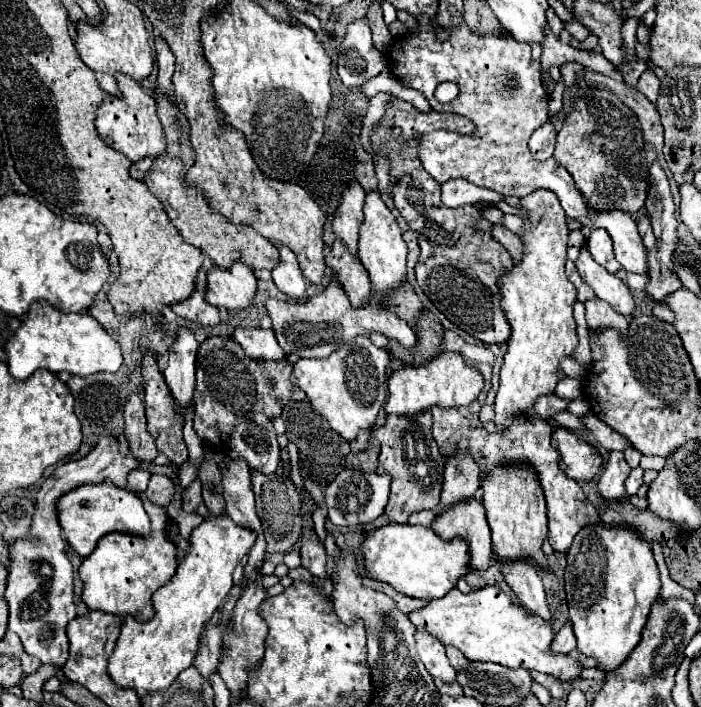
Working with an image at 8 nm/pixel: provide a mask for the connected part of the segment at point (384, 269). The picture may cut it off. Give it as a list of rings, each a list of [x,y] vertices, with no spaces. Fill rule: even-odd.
[[[378,188],[366,192],[364,198],[364,222],[360,226],[360,238],[358,238],[358,258],[364,264],[364,268],[370,274],[370,282],[374,290],[380,290],[388,294],[392,288],[398,288],[400,282],[406,280],[406,242],[402,240],[402,230],[396,224],[396,218],[386,208],[386,204],[380,198]]]

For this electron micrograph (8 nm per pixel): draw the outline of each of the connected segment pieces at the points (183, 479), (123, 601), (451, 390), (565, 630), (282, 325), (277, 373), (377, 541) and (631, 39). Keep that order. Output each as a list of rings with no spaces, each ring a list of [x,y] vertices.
[[[186,460],[186,462],[180,466],[180,486],[186,488],[194,478],[196,478],[196,466],[194,466],[190,460]]]
[[[142,494],[138,496],[142,498],[146,512],[150,516],[152,524],[150,534],[138,536],[128,532],[110,532],[108,536],[100,538],[100,544],[92,550],[92,554],[82,560],[78,574],[84,582],[82,600],[90,610],[104,610],[120,618],[134,616],[136,620],[144,622],[154,616],[150,600],[154,590],[164,586],[174,576],[178,560],[176,560],[176,546],[172,544],[166,532],[166,522],[168,522],[166,510],[150,502]]]
[[[440,352],[420,366],[404,366],[390,374],[388,402],[384,410],[386,414],[402,416],[402,414],[416,414],[430,410],[434,404],[440,404],[442,408],[466,406],[478,398],[482,386],[484,380],[480,370],[468,366],[458,352]]]
[[[566,622],[566,624],[558,630],[558,634],[556,634],[556,640],[552,642],[552,650],[554,650],[554,652],[568,654],[568,652],[572,652],[574,648],[576,648],[576,636],[574,636],[574,632],[572,632],[572,624]]]
[[[330,280],[330,284],[320,294],[308,298],[306,302],[282,302],[276,298],[268,298],[264,304],[272,320],[272,330],[278,338],[280,348],[286,354],[298,354],[300,358],[330,356],[342,342],[352,340],[354,336],[360,334],[368,336],[370,332],[382,332],[386,338],[394,338],[406,348],[412,348],[412,344],[416,344],[414,330],[388,308],[376,304],[364,304],[360,308],[352,308],[338,280]]]
[[[210,336],[200,344],[196,356],[196,388],[194,388],[194,430],[212,444],[224,446],[232,428],[238,422],[238,414],[264,412],[268,418],[280,416],[282,408],[290,400],[304,400],[306,394],[290,382],[292,362],[286,360],[250,360],[240,344],[232,338]]]
[[[388,524],[376,528],[366,536],[362,552],[368,578],[386,582],[410,598],[442,598],[448,590],[456,588],[460,578],[470,572],[468,544],[462,538],[442,540],[430,526]]]
[[[626,18],[626,22],[624,22],[624,44],[626,44],[626,48],[628,48],[626,64],[636,60],[636,52],[634,52],[634,42],[636,42],[636,26],[638,26],[638,20],[636,20],[636,18]]]

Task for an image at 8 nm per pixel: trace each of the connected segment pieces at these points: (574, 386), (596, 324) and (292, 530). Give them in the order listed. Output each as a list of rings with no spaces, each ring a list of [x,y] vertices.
[[[562,378],[558,384],[556,384],[556,390],[554,390],[556,396],[560,398],[568,398],[568,400],[574,400],[576,396],[580,396],[580,382],[578,380],[572,380],[572,378]]]
[[[596,296],[586,300],[584,308],[586,308],[588,328],[620,328],[620,332],[628,328],[628,320],[622,314],[618,314],[614,308],[610,308],[610,304],[606,304]]]
[[[252,470],[252,492],[256,496],[256,512],[262,522],[264,538],[266,538],[266,550],[268,552],[290,552],[292,546],[300,540],[302,532],[302,516],[300,516],[300,494],[294,488],[294,484],[286,476],[278,474],[260,474]]]

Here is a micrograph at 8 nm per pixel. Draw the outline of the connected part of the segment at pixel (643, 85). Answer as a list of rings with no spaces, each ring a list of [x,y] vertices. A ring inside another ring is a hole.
[[[648,68],[648,70],[640,76],[636,88],[638,88],[638,90],[640,90],[640,92],[650,100],[650,102],[656,102],[658,92],[660,92],[660,80],[658,80],[656,74]]]

